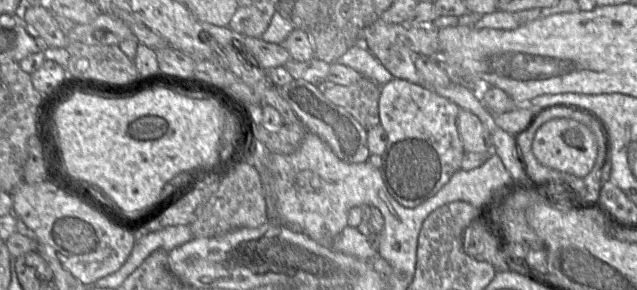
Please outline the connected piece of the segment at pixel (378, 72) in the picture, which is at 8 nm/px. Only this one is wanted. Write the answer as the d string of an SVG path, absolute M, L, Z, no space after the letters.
M358 41L353 44L337 62L355 69L379 86L393 79L391 73L362 43Z

